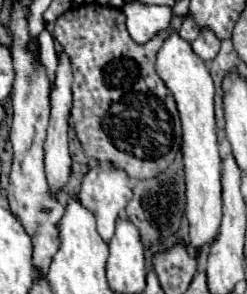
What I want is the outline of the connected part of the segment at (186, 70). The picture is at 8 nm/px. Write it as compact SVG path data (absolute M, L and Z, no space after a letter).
M172 33L158 51L156 73L172 91L184 131L182 159L186 171L186 217L190 219L190 247L202 249L216 239L216 231L222 219L222 197L220 197L220 171L222 159L218 155L216 123L214 123L214 83L206 65L194 55L188 41Z

